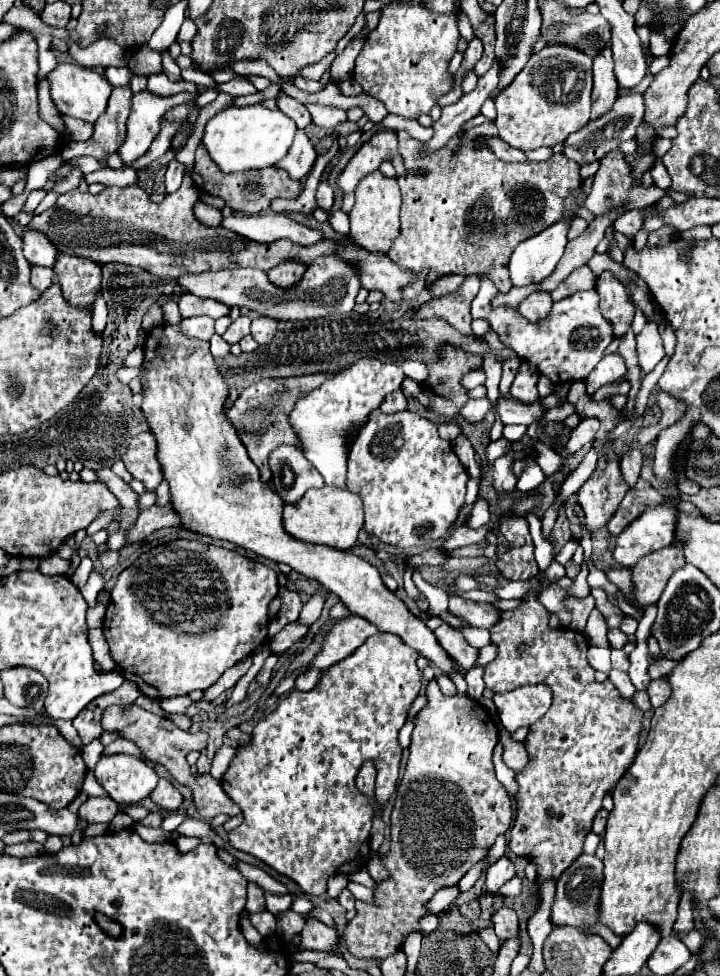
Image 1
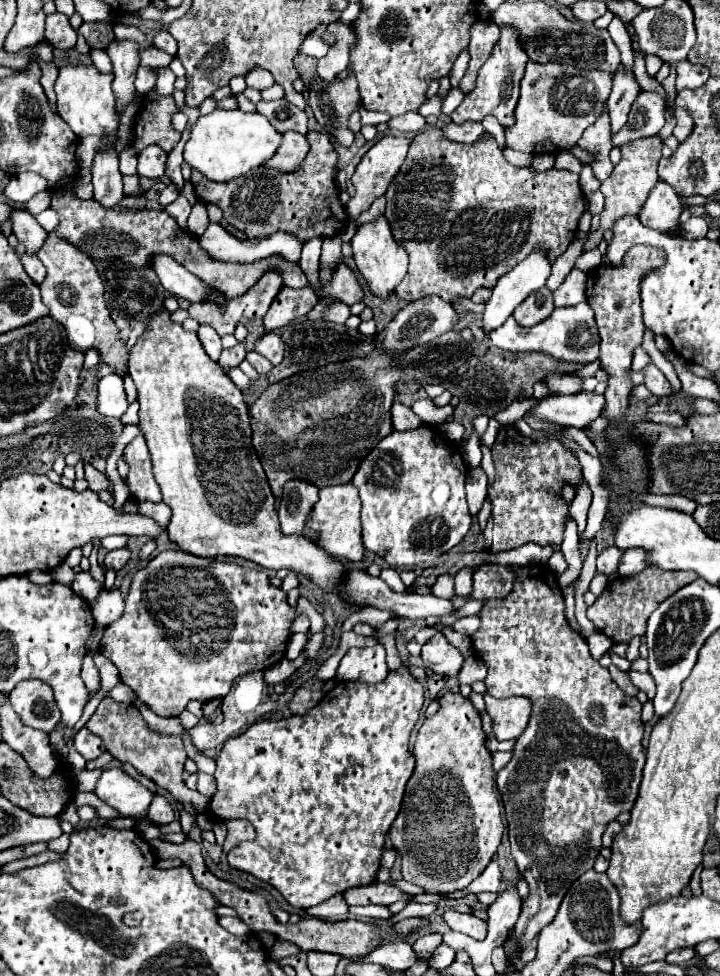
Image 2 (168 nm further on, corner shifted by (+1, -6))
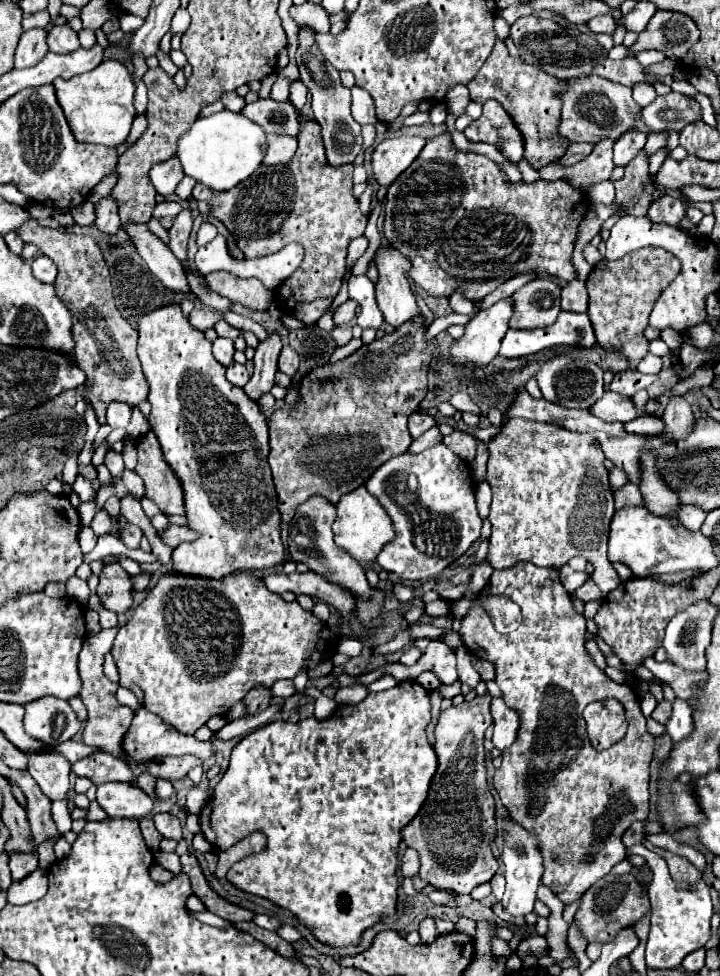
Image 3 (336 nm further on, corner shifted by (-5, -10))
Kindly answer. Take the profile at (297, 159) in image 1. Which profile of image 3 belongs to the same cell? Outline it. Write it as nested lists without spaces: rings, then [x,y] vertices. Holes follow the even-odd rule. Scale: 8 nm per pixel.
[[[268,134],[268,152],[264,156],[264,164],[274,166],[274,164],[288,164],[292,156],[296,154],[298,140],[294,136],[278,136],[278,134]]]

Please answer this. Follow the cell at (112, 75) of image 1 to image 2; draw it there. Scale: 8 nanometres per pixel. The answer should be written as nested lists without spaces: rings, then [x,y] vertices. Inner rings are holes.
[[[90,50],[90,54],[92,54],[92,62],[94,62],[94,66],[100,70],[100,72],[112,72],[112,64],[110,64],[110,58],[108,58],[108,54],[104,52],[104,50]]]

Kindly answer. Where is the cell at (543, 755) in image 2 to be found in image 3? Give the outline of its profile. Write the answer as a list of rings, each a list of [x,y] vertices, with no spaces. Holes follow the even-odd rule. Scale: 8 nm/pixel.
[[[518,562],[512,568],[494,570],[490,582],[484,586],[484,592],[506,594],[522,608],[522,624],[512,634],[498,634],[490,616],[482,608],[472,608],[472,612],[464,616],[460,628],[470,654],[494,664],[494,682],[500,686],[504,702],[518,710],[522,718],[526,718],[526,722],[520,724],[516,744],[502,752],[502,766],[494,774],[494,786],[502,804],[508,808],[510,818],[538,840],[538,848],[544,858],[542,884],[550,888],[564,906],[568,906],[626,858],[626,848],[620,840],[624,830],[632,822],[648,818],[648,782],[650,760],[654,754],[654,736],[646,730],[646,718],[640,710],[640,700],[636,698],[634,690],[626,684],[610,680],[588,654],[584,646],[586,620],[572,608],[558,570],[540,568],[530,562]],[[604,698],[616,698],[622,702],[626,708],[628,732],[610,748],[596,750],[588,740],[582,710],[590,702]]]

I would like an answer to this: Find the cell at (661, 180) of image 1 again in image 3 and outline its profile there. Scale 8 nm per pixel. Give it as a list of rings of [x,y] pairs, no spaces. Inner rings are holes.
[[[660,196],[656,198],[648,208],[648,220],[656,224],[668,224],[668,226],[680,226],[682,218],[686,216],[686,204],[674,196]]]

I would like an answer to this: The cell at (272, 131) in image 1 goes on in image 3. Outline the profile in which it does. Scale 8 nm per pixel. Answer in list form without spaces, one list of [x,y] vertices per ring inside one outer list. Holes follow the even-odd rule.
[[[222,110],[206,118],[198,118],[190,132],[184,134],[178,142],[176,156],[182,162],[182,168],[196,182],[206,184],[212,190],[228,190],[238,182],[246,180],[260,164],[268,150],[266,132],[248,120],[244,114]]]

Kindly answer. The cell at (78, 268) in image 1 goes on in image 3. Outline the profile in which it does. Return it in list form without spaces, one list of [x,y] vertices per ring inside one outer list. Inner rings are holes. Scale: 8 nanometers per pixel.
[[[36,220],[18,234],[24,242],[32,242],[38,250],[58,266],[54,282],[56,296],[68,304],[72,314],[72,338],[76,364],[86,372],[86,380],[92,382],[88,398],[96,410],[98,422],[106,422],[106,406],[110,400],[120,400],[136,406],[148,396],[148,382],[144,380],[140,360],[136,356],[138,332],[124,322],[118,308],[114,306],[108,266],[94,238],[80,236],[64,230],[44,228]]]

